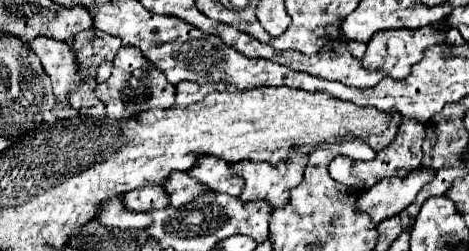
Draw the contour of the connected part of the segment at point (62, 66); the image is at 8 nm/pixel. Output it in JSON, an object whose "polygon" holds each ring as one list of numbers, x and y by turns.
{"polygon":[[45,36,35,38,31,42,31,48,41,58,43,68,53,82,55,98,67,100,69,90,81,82,81,74,77,70,77,60,75,60,71,48,61,40,53,40,53,38,45,38]]}

